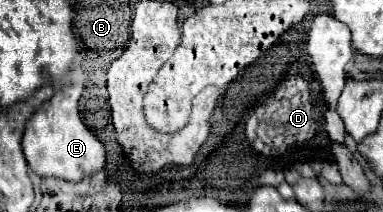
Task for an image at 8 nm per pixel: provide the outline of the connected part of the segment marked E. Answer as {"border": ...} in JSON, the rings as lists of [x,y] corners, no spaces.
{"border":[[[83,85],[61,87],[45,105],[41,105],[35,115],[27,121],[23,135],[23,151],[29,167],[39,177],[57,177],[63,181],[83,181],[93,177],[105,167],[107,153],[105,145],[85,127],[79,117],[77,101],[81,97]]]}

